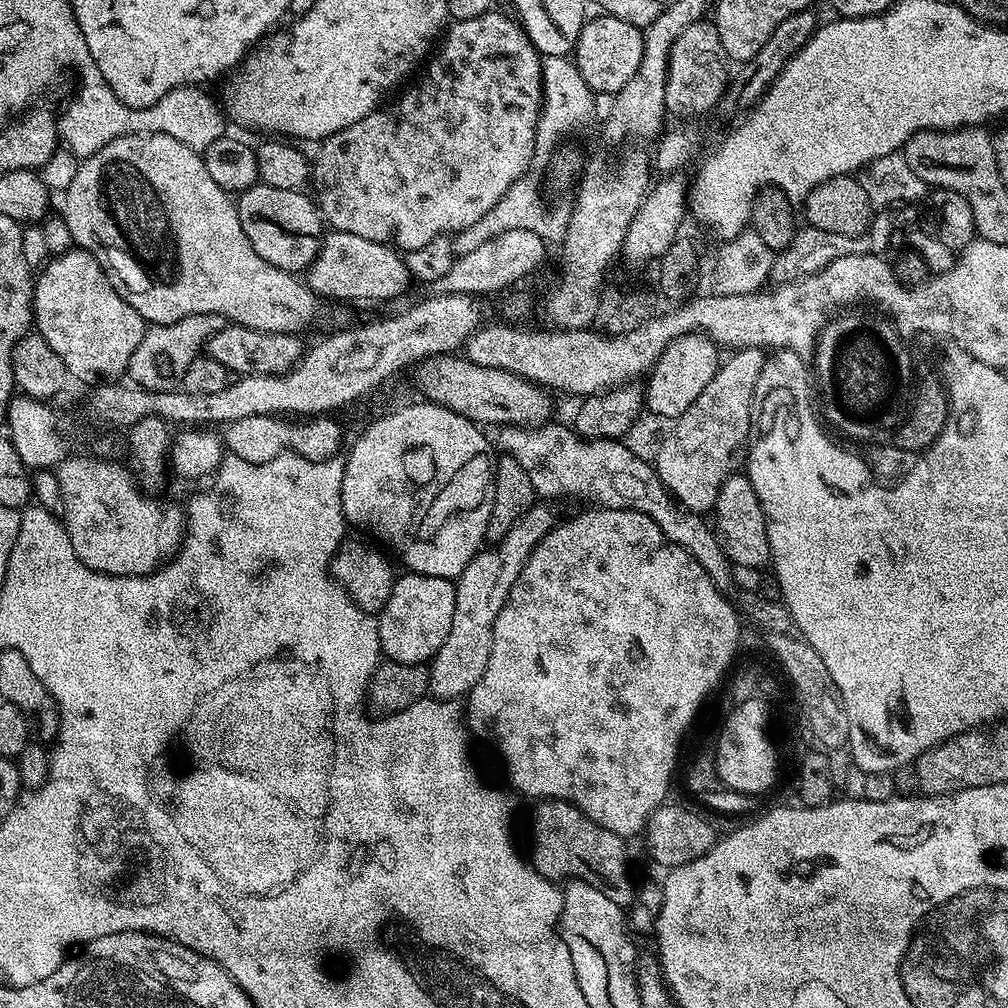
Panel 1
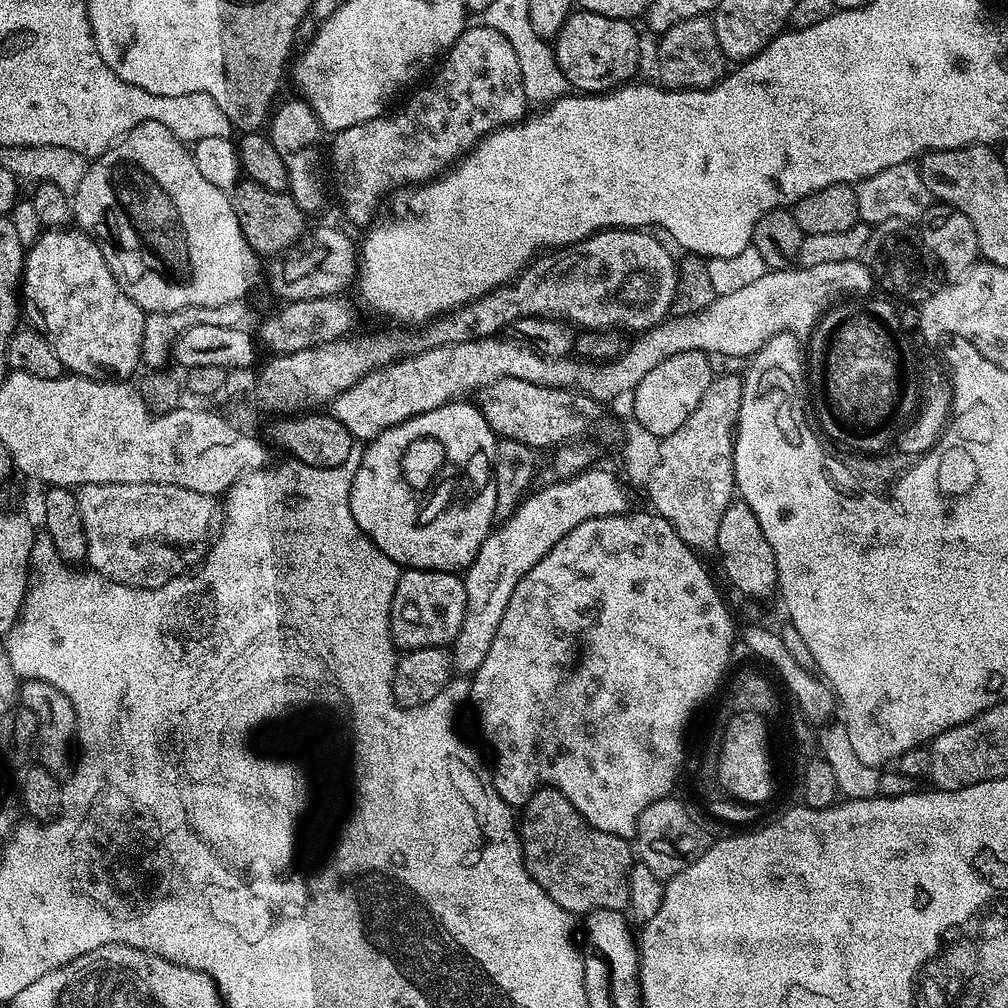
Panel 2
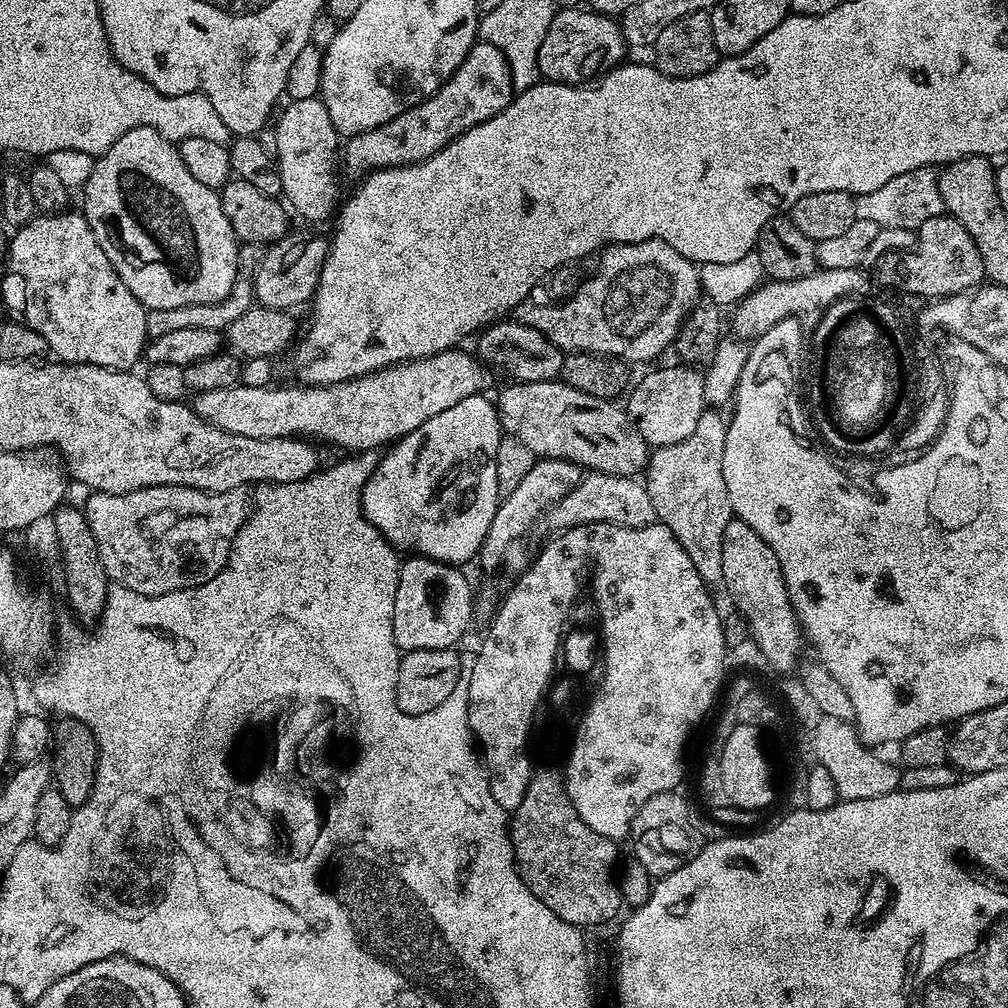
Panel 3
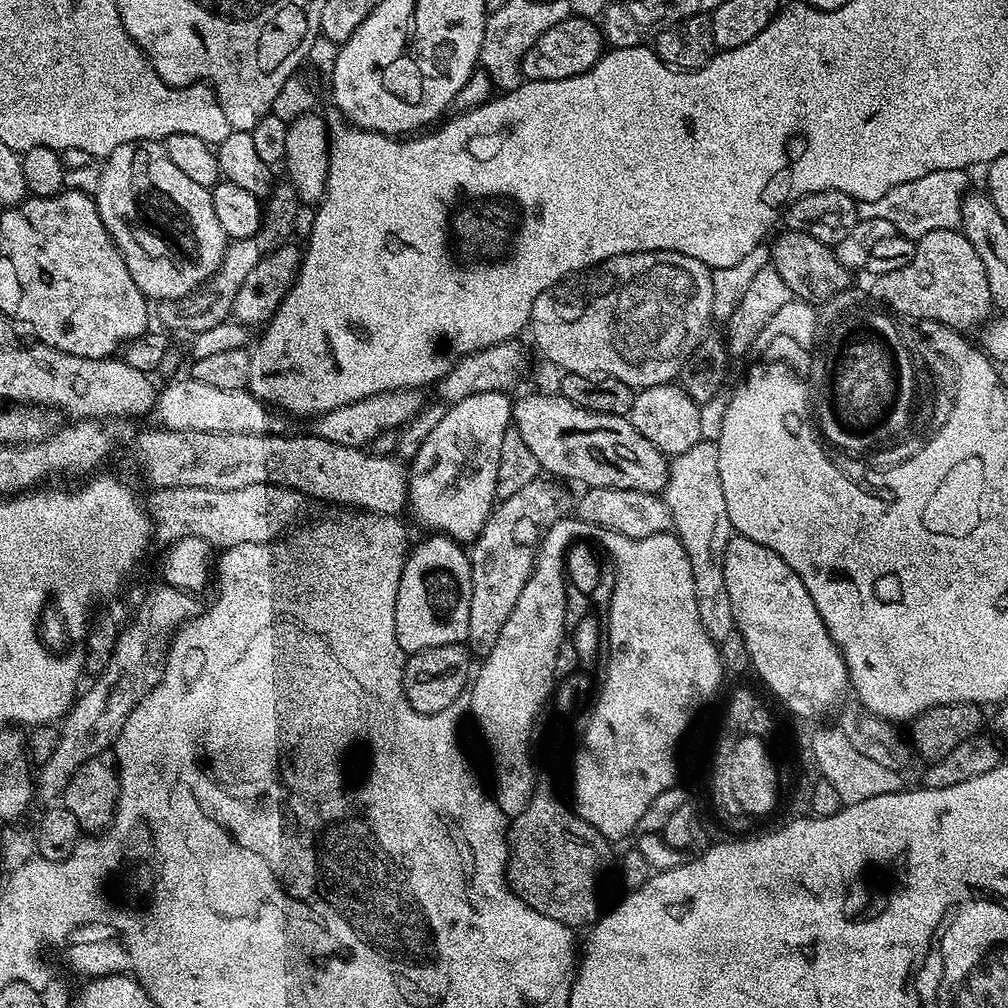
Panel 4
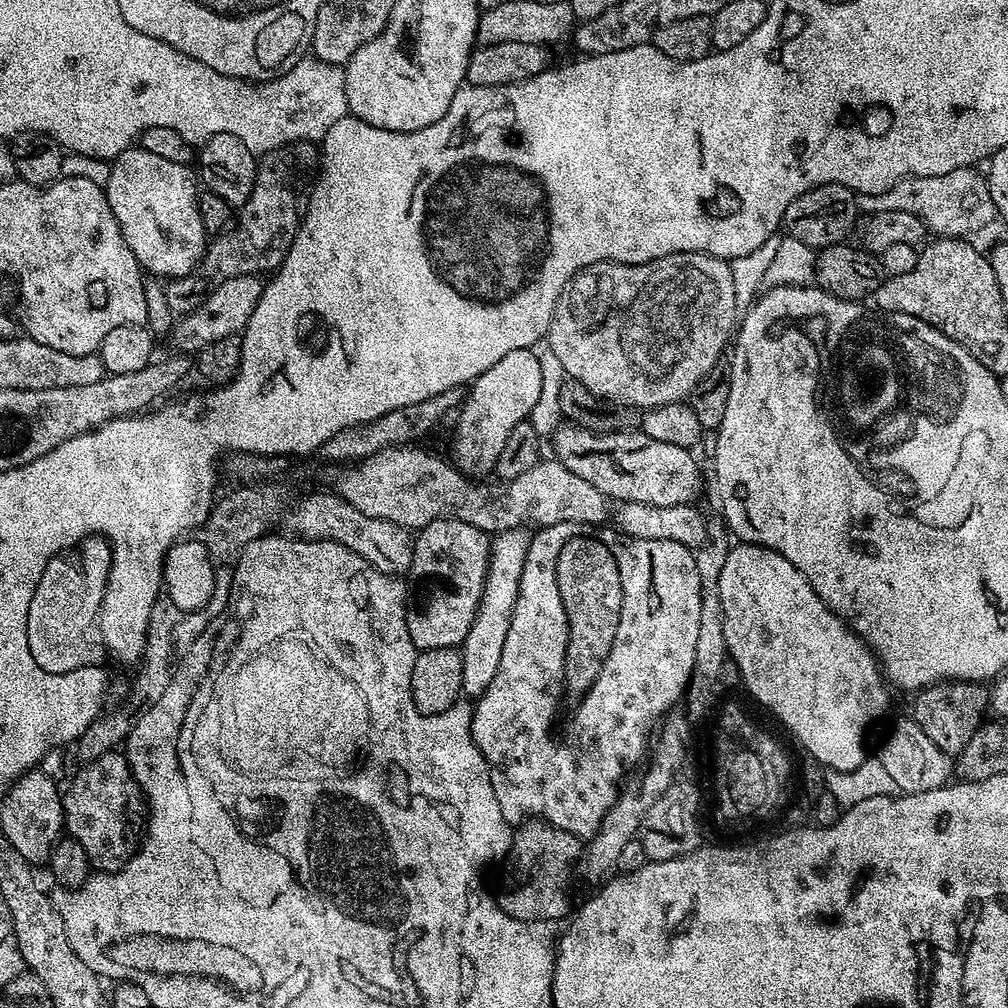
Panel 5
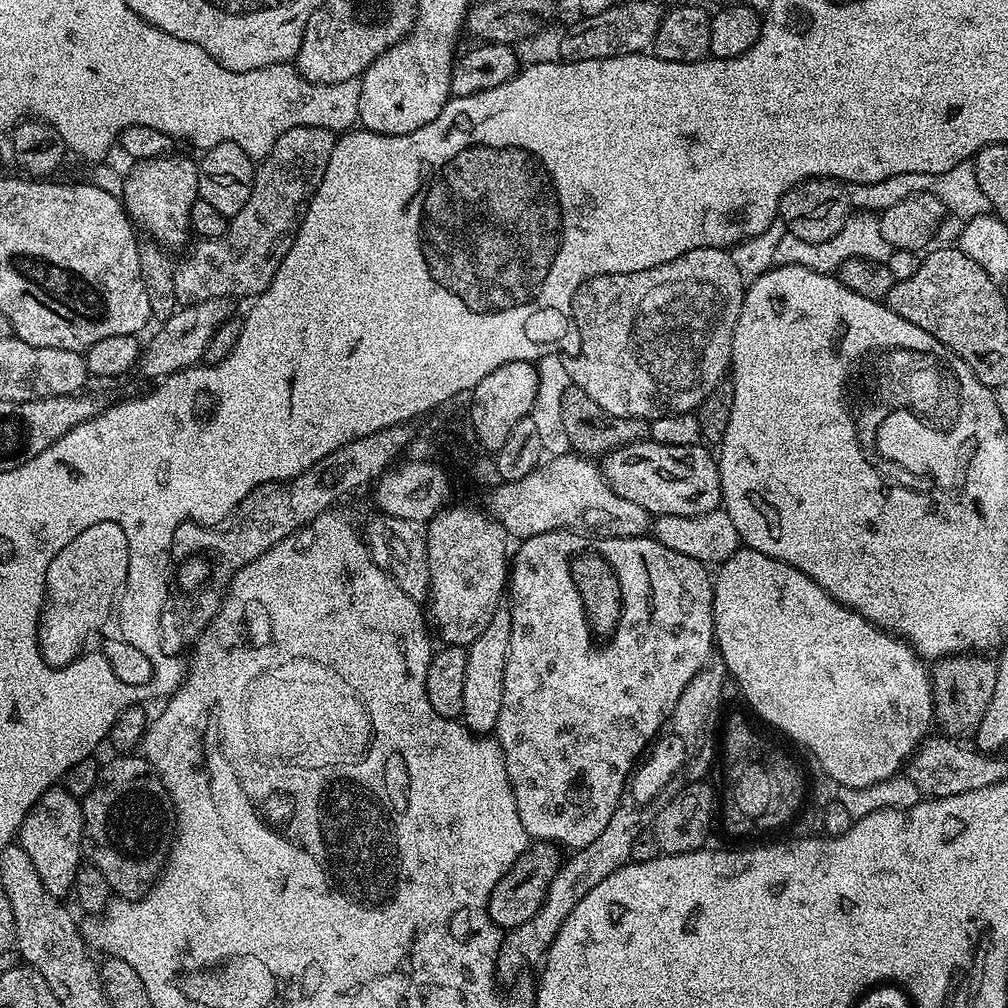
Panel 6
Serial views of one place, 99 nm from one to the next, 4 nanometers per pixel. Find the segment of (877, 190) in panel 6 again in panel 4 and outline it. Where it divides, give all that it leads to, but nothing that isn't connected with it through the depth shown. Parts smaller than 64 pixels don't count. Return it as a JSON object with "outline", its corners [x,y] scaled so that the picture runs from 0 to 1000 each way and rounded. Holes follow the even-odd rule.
{"outline":[[[955,167],[931,169],[919,173],[915,177],[907,177],[907,181],[895,181],[887,185],[875,196],[870,198],[854,198],[849,204],[852,217],[876,216],[889,226],[890,231],[902,236],[912,236],[923,232],[923,228],[936,226],[952,226],[952,201],[961,189],[961,172]]]}

